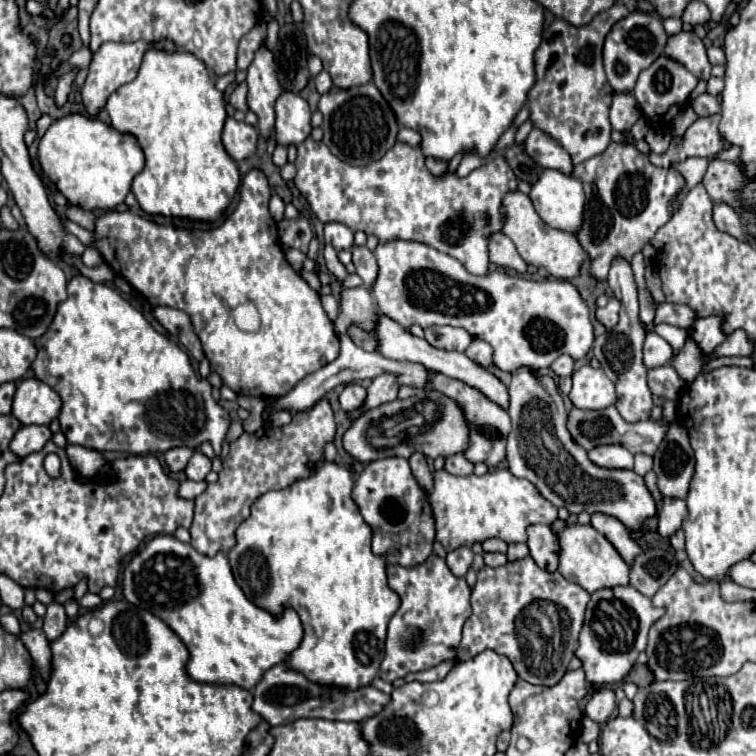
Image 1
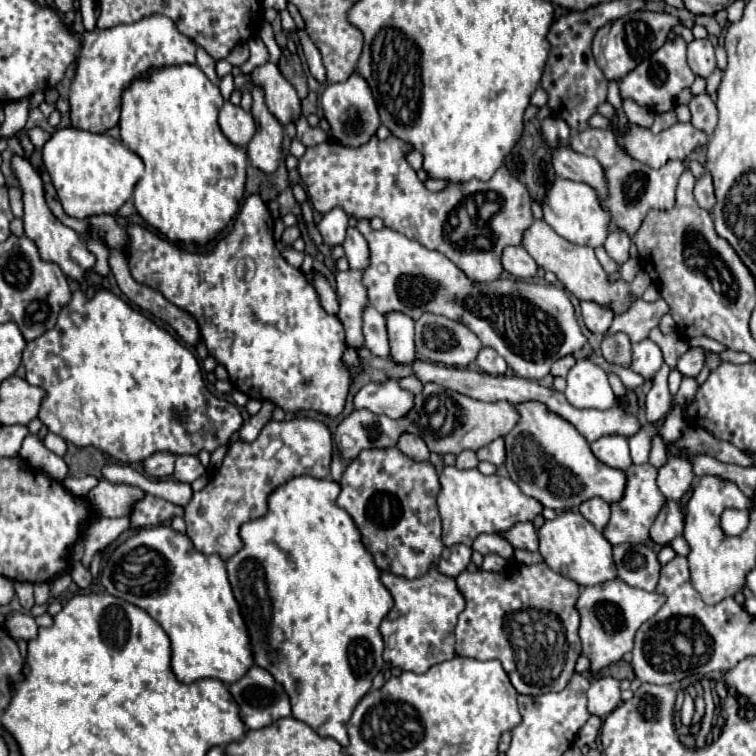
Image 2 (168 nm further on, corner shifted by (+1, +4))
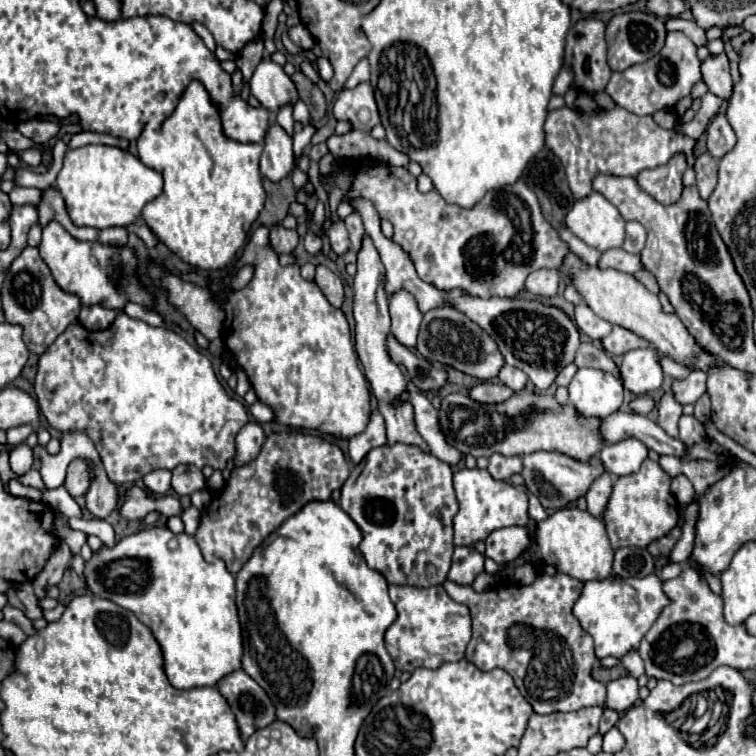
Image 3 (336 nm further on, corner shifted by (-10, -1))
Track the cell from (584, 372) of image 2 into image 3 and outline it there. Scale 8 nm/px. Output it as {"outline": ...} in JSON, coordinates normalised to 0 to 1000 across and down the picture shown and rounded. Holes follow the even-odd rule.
{"outline":[[[767,487],[757,500],[754,534],[770,550],[799,553],[815,545],[825,529],[825,511],[810,495],[788,487]]]}

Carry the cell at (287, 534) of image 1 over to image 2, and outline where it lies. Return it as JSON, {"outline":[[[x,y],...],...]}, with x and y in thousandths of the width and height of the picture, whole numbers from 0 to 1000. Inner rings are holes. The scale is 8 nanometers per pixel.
{"outline":[[[409,628],[401,631],[390,631],[382,639],[377,639],[377,644],[369,644],[366,649],[361,649],[361,655],[356,657],[356,679],[345,687],[329,689],[319,697],[319,713],[321,713],[321,726],[313,729],[303,742],[300,742],[300,758],[303,758],[303,771],[308,779],[308,787],[319,803],[319,813],[324,819],[327,835],[329,835],[329,851],[332,851],[332,866],[340,882],[356,888],[361,893],[361,898],[374,909],[374,914],[382,919],[385,927],[385,946],[388,951],[396,951],[401,956],[406,956],[419,972],[425,975],[438,975],[443,978],[454,991],[459,991],[462,985],[462,975],[459,975],[459,954],[470,938],[470,933],[480,925],[483,917],[488,917],[493,896],[507,885],[507,845],[501,837],[501,824],[504,819],[517,808],[520,803],[520,790],[515,787],[515,782],[509,782],[509,776],[504,776],[501,769],[501,753],[493,745],[493,737],[488,734],[488,729],[483,729],[480,718],[478,718],[478,708],[472,702],[472,694],[467,692],[467,687],[462,687],[459,676],[446,671],[443,660],[448,655],[448,642],[443,636],[433,636],[433,634],[414,634]]]}

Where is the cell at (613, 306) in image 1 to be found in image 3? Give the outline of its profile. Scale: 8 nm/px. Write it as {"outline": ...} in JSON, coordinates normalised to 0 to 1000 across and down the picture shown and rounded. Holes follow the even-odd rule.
{"outline":[[[767,399],[762,405],[759,426],[767,434],[767,439],[772,439],[775,444],[780,444],[783,450],[796,450],[799,444],[804,444],[804,439],[810,439],[810,429],[804,423],[796,423],[794,418],[788,418],[778,407],[778,402],[772,402],[772,399]]]}

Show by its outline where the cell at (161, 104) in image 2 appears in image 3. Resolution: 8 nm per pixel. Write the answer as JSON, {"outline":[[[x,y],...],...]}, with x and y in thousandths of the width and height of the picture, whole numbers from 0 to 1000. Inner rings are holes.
{"outline":[[[254,106],[214,169],[204,172],[193,164],[180,193],[183,209],[217,235],[214,257],[188,278],[196,302],[254,352],[267,357],[302,352],[349,272],[352,257],[341,222],[348,190],[321,190],[296,180],[291,140],[280,135],[270,111]]]}

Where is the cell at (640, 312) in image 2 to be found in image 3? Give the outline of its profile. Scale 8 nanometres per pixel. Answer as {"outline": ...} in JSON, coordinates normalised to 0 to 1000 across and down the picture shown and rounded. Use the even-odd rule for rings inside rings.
{"outline":[[[812,431],[810,439],[796,450],[796,455],[804,468],[828,468],[831,463],[839,463],[839,460],[854,460],[857,450],[841,444],[839,439],[831,439],[823,431]]]}

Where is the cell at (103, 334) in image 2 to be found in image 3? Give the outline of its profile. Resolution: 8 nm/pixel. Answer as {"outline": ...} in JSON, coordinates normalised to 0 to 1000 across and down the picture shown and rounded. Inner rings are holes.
{"outline":[[[159,413],[153,418],[153,423],[148,426],[146,434],[140,437],[114,437],[103,423],[95,426],[74,450],[71,455],[63,458],[63,463],[50,474],[50,492],[45,500],[45,519],[50,524],[50,534],[56,548],[61,550],[63,561],[79,571],[111,571],[124,587],[127,595],[138,611],[138,622],[143,627],[143,632],[151,640],[172,640],[177,635],[185,635],[190,627],[206,622],[206,619],[222,619],[230,622],[235,614],[257,614],[262,619],[270,616],[280,616],[283,622],[296,622],[299,611],[312,601],[312,574],[317,571],[317,566],[328,558],[328,545],[325,540],[315,532],[299,524],[299,516],[294,513],[294,508],[288,505],[278,476],[262,466],[257,458],[251,458],[241,444],[235,444],[233,439],[222,437],[222,434],[204,434],[188,423],[177,423],[172,418],[167,418],[164,413]]]}

